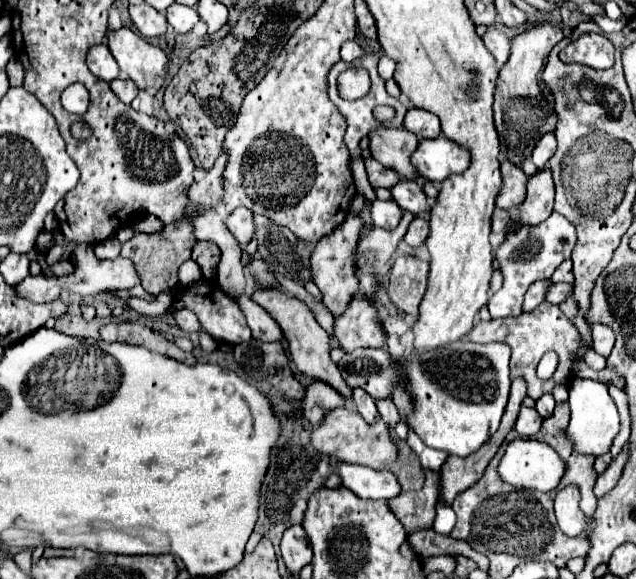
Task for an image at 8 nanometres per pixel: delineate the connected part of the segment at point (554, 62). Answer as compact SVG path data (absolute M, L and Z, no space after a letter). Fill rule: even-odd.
M563 39L553 51L551 51L551 55L549 55L549 63L547 63L547 67L545 67L545 73L542 74L543 81L547 81L545 85L553 91L553 85L555 85L555 77L557 75L565 75L565 69L567 69L567 65L563 65L563 61L559 59L559 51L565 47L565 43L567 43L567 39Z

